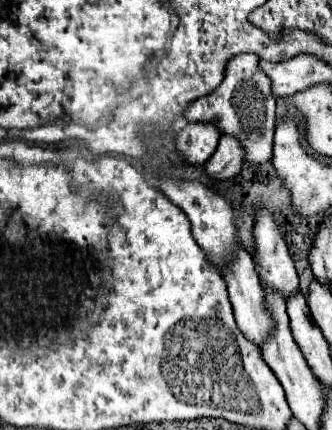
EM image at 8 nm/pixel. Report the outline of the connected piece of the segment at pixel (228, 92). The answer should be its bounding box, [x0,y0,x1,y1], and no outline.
[184,54,276,170]

